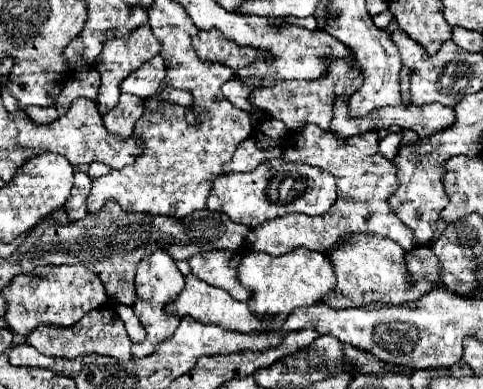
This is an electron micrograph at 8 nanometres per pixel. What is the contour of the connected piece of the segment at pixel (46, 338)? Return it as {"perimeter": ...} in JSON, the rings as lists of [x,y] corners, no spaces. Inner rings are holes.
{"perimeter":[[[105,306],[93,310],[93,322],[81,320],[77,322],[77,326],[73,326],[73,330],[53,330],[53,326],[39,326],[37,330],[33,330],[33,334],[29,334],[27,344],[35,346],[45,356],[57,356],[67,360],[73,360],[85,354],[101,354],[101,356],[111,356],[117,360],[131,358],[131,340],[125,332],[125,326],[121,318],[117,316],[117,312],[105,310]]]}

